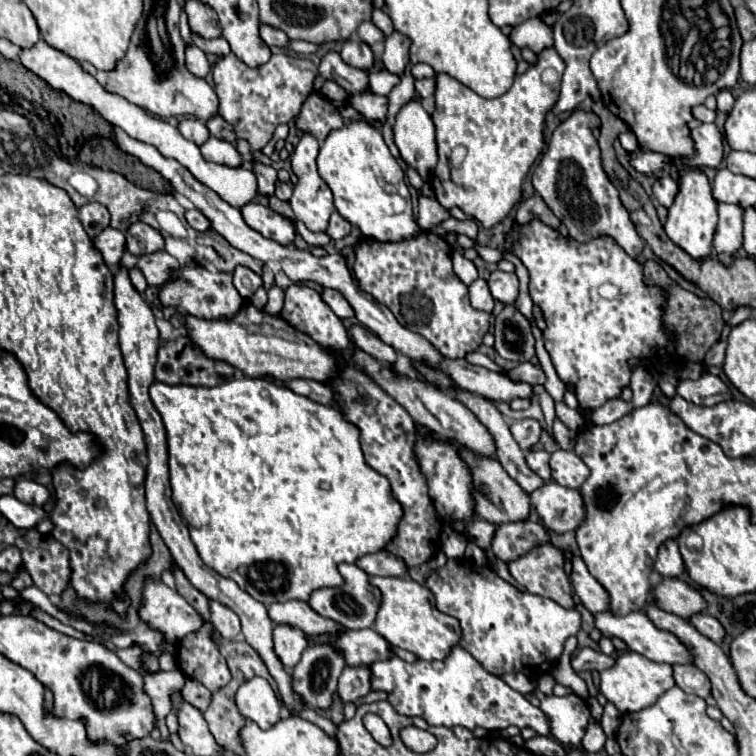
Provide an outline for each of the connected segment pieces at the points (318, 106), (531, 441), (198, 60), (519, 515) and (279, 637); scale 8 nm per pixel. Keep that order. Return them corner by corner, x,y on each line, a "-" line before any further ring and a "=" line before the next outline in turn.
310,94
296,118
296,126
302,132
314,134
320,142
328,136
330,130
336,130
342,124
344,120
338,114
338,110
332,106
330,100
326,100
320,94
=
526,418
526,420
514,422
514,424
510,426
510,432
512,432
514,440
518,442
518,446
526,452
526,450
530,450
530,448
538,442
542,428
540,428
540,424
538,424
536,420
=
186,44
186,56
184,56
184,60
186,60
188,72
194,74
196,78
204,78
210,72
210,64
206,60
206,54
198,46
194,46
194,44
192,46
=
464,450
462,458
474,470
474,484
478,488
478,496
474,496
474,500
476,500
476,516
478,518
484,518
484,520
496,522
496,524
528,520
530,510
532,510
532,500
528,498
528,492
524,492
520,488
520,484
506,474
506,470
500,466
498,460
478,456
478,454
470,452
470,450
=
274,626
274,650
284,668
294,668
300,656
308,648
308,636
292,626

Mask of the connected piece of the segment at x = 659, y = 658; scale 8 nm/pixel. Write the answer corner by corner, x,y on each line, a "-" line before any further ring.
600,612
594,618
596,618
596,628
604,636
608,636
608,638
616,636
616,638
624,640
630,650
646,656
652,662
666,662
666,664
672,664
672,666
674,664
694,664
694,656
692,656
690,648
684,642
680,642
672,632
660,630
644,612
632,612
632,614
626,614
626,616
614,616
614,614
608,614
608,612

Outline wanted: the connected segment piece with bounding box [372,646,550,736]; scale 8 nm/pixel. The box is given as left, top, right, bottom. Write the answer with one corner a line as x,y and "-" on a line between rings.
456,646
452,654
440,662
426,662
418,660
414,664
404,662
402,658
390,658
386,662
374,662
372,664
372,690
384,690
388,692
388,702
404,716
420,716
432,726
464,726
468,730
474,730
476,726
482,726
486,730
504,730
508,726
518,726
518,728
534,728
538,734
548,736
550,726
546,714
532,706
520,692
512,690
502,678
488,674
464,648

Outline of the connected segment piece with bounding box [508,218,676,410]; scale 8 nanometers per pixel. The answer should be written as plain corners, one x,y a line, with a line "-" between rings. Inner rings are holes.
538,218
528,224
514,222
512,228
520,232
520,240
516,240
508,252
518,256
530,274
530,298
542,308
546,320
546,330
542,332
544,346
552,358
558,378
564,384
572,386
580,410
594,410
608,400
620,398
622,390
630,384
630,358
656,360
660,366
670,366
674,362
676,346
666,332
662,318
666,308
664,290
660,286
646,284
642,264
636,258
628,256
614,238
600,236
592,238
590,242
576,242
574,238
564,238
558,230
552,230
550,226
544,226
544,222
540,222
-
604,284
616,286
622,296
604,298
600,294
600,288

